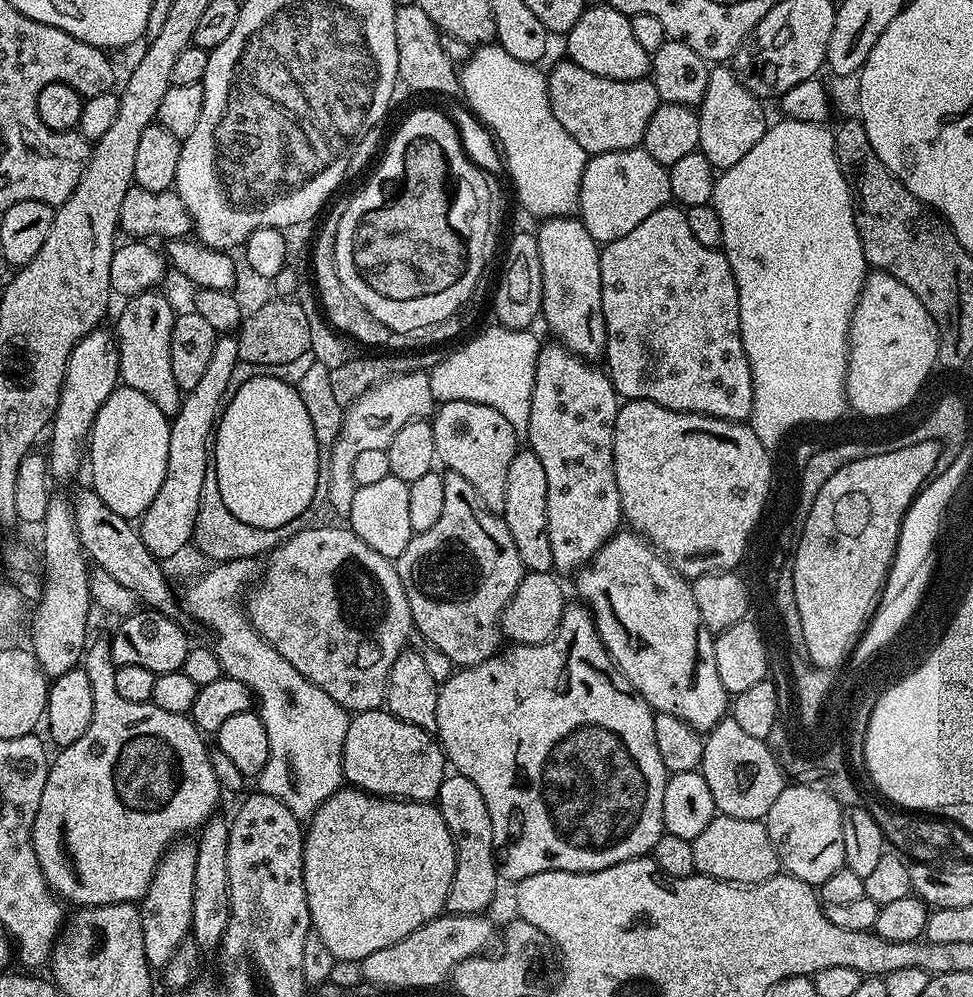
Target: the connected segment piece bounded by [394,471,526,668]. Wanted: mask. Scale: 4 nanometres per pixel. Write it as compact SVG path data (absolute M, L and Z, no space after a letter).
M445 471L443 477L444 485L446 486L446 495L444 495L444 501L446 503L444 503L444 509L442 510L442 515L438 517L437 524L430 526L430 530L415 533L410 543L406 546L406 550L402 550L402 554L394 563L398 578L402 582L402 590L406 594L406 602L410 606L410 614L412 615L412 623L415 631L419 635L421 632L432 643L429 645L435 651L446 654L446 658L450 658L453 666L469 668L478 662L486 662L486 658L496 655L498 649L501 647L500 615L502 614L502 610L510 602L510 598L514 598L514 594L518 590L518 582L522 582L526 569L522 558L518 558L518 546L514 546L514 538L510 538L510 530L506 526L503 515L491 512L482 502L482 498L478 498L478 490L474 490L474 486L470 486L470 482L466 482L466 478L462 478L462 474Z

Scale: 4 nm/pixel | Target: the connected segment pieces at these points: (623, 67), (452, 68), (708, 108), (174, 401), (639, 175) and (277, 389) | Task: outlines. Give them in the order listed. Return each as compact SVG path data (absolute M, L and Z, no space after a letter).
M607 2L585 7L584 13L574 22L566 34L568 40L567 59L572 60L582 70L598 74L611 80L642 80L650 72L650 54L634 38L632 21L623 12L614 10Z
M416 3L396 9L394 18L394 34L398 38L398 70L399 83L416 92L441 92L444 96L457 95L460 92L458 68L442 50L441 31L434 22L430 22L430 14L422 10Z
M716 66L709 71L706 94L700 100L698 111L698 151L712 164L713 169L723 170L734 166L749 150L754 150L758 138L770 126L764 113L761 97L758 97L739 80L728 66Z
M160 290L139 292L137 296L127 297L123 303L124 309L116 320L116 328L114 327L120 367L119 383L125 388L133 388L146 394L146 398L150 398L150 402L154 402L154 406L158 406L158 410L162 410L164 416L171 418L180 409L182 399L181 390L174 382L174 370L170 370L170 334L174 330L177 309L172 309L171 302L160 293Z
M642 146L597 152L584 167L580 183L578 219L590 230L590 238L603 246L630 234L638 222L650 218L654 210L664 208L672 200L668 168L654 162Z
M276 374L265 376L268 377L264 380L264 400L256 400L256 384L252 380L227 397L214 429L214 475L222 502L226 502L226 510L230 510L234 518L255 528L287 529L291 520L298 519L311 506L316 496L316 483L322 480L322 467L314 427L297 389L279 380Z

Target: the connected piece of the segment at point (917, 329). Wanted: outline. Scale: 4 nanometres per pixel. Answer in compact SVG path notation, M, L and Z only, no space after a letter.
M869 271L848 327L848 373L844 395L849 409L860 416L892 416L920 392L938 361L938 330L934 318L898 278Z

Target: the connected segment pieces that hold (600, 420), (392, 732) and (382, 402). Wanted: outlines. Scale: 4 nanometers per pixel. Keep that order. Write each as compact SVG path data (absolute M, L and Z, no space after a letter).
M559 342L545 343L538 354L538 362L534 366L534 394L530 406L530 426L526 437L527 447L542 462L546 469L546 522L550 534L550 554L554 554L553 569L557 573L569 572L575 574L585 567L594 558L594 554L622 528L622 513L620 511L620 495L618 494L618 482L614 478L614 422L618 418L618 410L622 403L621 397L616 395L616 387L612 385L607 371L595 363L583 360L581 356L575 356L570 349Z
M387 710L358 712L349 719L342 766L344 779L351 787L394 800L435 801L446 775L444 749L435 735L402 722L402 718Z
M425 371L393 375L367 390L347 407L340 433L333 444L333 453L330 454L330 464L326 468L328 504L340 518L347 517L350 502L354 502L358 487L354 482L354 461L358 459L358 454L363 454L366 450L388 449L398 430L402 430L410 421L431 417L435 408L436 401Z

